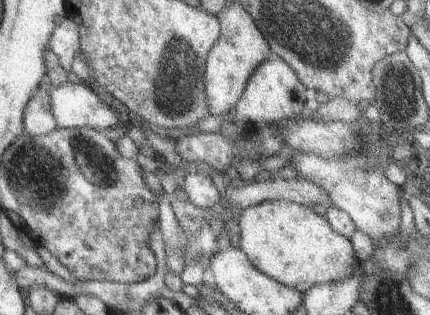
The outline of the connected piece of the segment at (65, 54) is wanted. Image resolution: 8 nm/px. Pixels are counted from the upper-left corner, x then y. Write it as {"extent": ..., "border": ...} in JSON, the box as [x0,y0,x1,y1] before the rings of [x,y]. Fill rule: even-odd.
{"extent":[48,17,78,72],"border":[[[65,17],[55,25],[48,38],[48,49],[58,58],[58,63],[65,72],[70,70],[73,58],[78,54],[78,32],[73,20]]]}

